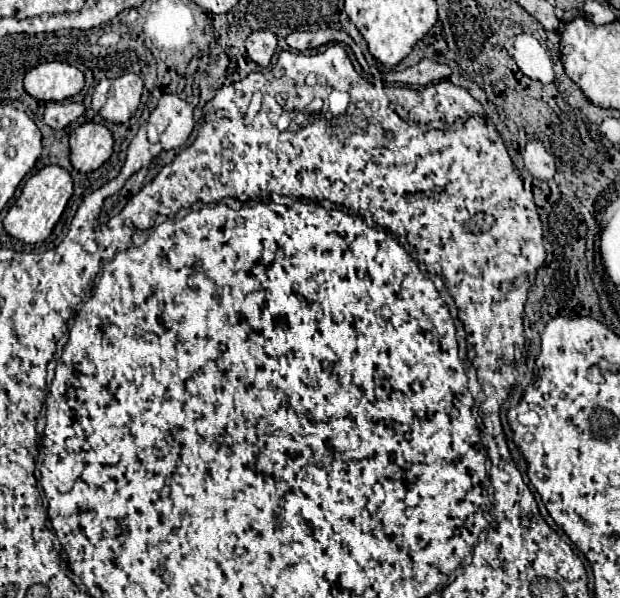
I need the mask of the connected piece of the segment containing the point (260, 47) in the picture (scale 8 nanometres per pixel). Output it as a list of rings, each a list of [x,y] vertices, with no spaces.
[[[259,30],[259,32],[253,32],[245,44],[247,44],[247,54],[251,56],[251,60],[267,68],[277,48],[277,36],[269,30]]]

